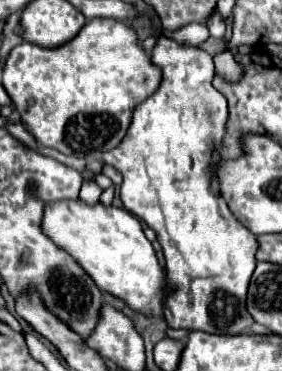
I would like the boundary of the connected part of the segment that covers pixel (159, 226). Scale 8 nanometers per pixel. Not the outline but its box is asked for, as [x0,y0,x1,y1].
[103,35,257,335]

